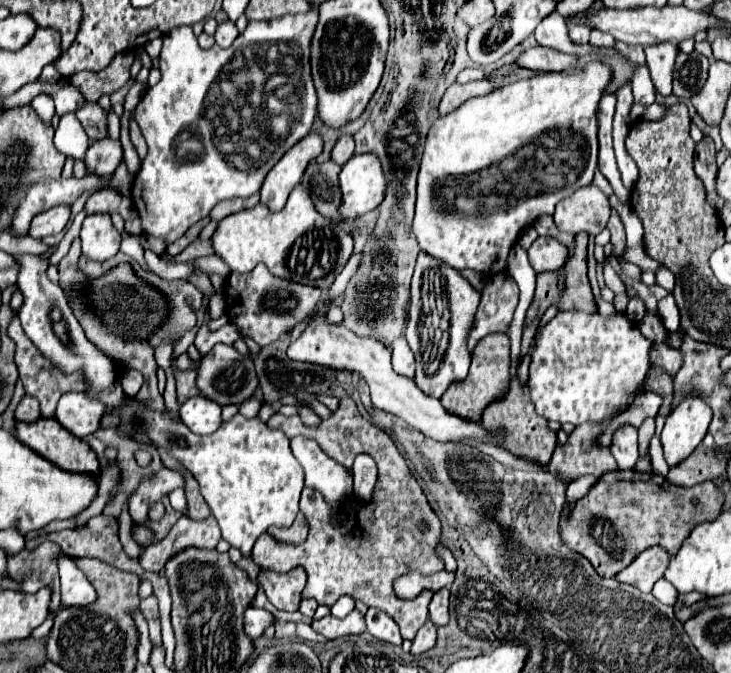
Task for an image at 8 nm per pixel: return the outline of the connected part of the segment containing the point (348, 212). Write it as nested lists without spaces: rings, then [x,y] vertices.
[[[375,153],[353,155],[339,175],[343,205],[341,215],[347,221],[373,211],[385,199],[387,179],[381,169],[381,161]]]

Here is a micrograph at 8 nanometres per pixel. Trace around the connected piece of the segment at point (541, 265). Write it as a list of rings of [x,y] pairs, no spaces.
[[[539,237],[529,249],[529,261],[537,273],[559,271],[565,265],[569,249],[553,237]]]

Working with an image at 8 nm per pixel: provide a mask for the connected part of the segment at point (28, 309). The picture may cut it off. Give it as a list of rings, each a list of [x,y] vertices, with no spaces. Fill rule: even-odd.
[[[15,255],[15,261],[19,263],[19,275],[17,275],[17,289],[23,293],[23,305],[19,309],[19,319],[21,319],[21,325],[23,325],[23,331],[27,333],[27,337],[33,341],[33,345],[49,359],[53,361],[63,373],[73,373],[75,367],[85,371],[85,377],[87,381],[91,383],[87,395],[93,397],[93,399],[99,399],[101,403],[105,403],[107,409],[111,407],[117,407],[119,403],[127,403],[123,407],[123,423],[119,427],[121,433],[129,435],[129,415],[135,415],[137,413],[137,401],[135,397],[127,397],[123,387],[121,387],[121,381],[119,381],[119,375],[115,371],[115,361],[105,355],[99,347],[95,347],[83,333],[81,325],[77,323],[77,319],[73,317],[69,305],[67,305],[67,299],[61,291],[61,287],[57,283],[51,283],[47,279],[47,267],[49,267],[49,259],[41,257],[41,255]],[[57,307],[61,311],[61,317],[65,321],[65,329],[67,329],[67,343],[63,343],[55,331],[53,331],[53,321],[49,319],[49,311]]]

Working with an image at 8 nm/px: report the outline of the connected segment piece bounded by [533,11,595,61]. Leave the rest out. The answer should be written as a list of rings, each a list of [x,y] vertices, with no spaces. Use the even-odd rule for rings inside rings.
[[[553,11],[551,15],[547,15],[537,25],[537,29],[533,31],[533,35],[535,35],[537,45],[541,45],[541,47],[551,47],[555,51],[571,53],[571,55],[577,55],[577,57],[589,61],[589,57],[591,57],[591,53],[595,49],[591,45],[571,45],[567,29],[569,27],[565,25],[565,19],[557,11]]]

